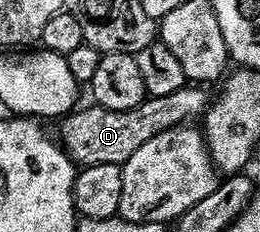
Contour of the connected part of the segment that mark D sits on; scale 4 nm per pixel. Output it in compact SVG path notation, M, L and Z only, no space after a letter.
M188 85L177 89L177 93L152 95L141 105L124 111L98 105L80 106L62 116L58 142L77 165L122 165L126 159L133 157L133 153L137 153L137 149L141 149L141 145L145 145L145 141L149 141L149 137L157 137L157 133L165 133L165 129L182 127L198 120L209 106L209 95L207 99L203 91L206 90L202 86Z

